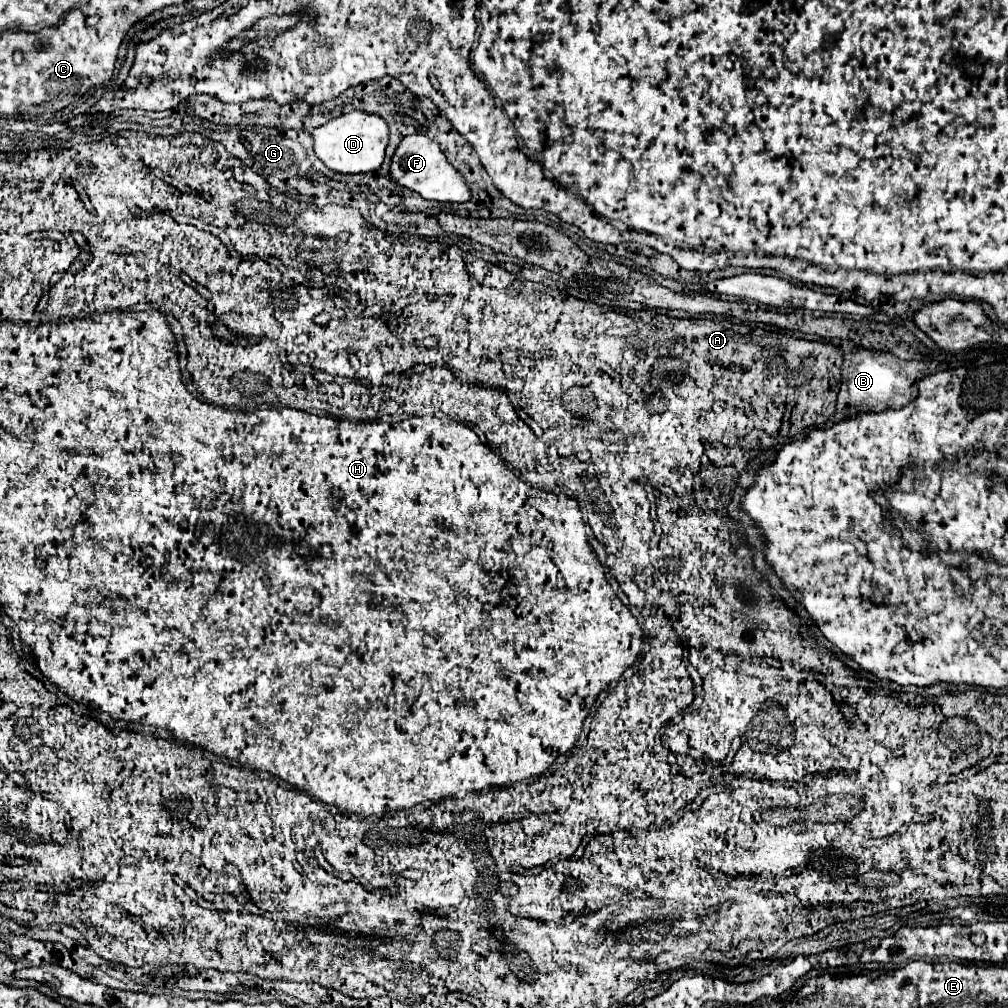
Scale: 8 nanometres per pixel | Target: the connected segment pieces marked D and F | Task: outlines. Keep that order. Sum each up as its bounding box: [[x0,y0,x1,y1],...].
[[310,111,388,175],[390,133,470,203]]

